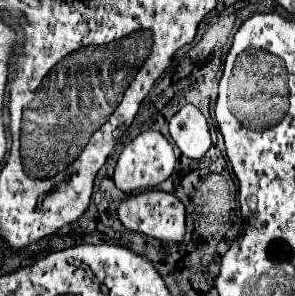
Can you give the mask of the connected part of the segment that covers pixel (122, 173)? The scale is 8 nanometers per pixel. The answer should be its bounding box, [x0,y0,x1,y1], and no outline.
[113,131,175,193]

